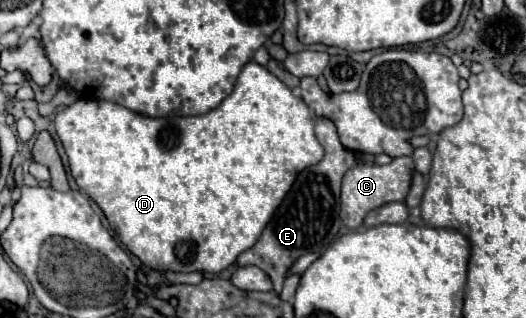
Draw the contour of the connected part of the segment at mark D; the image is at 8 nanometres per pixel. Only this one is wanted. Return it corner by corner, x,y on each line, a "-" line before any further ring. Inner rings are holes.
250,61
248,65
244,65
244,69
240,71
238,81
234,85
234,91
222,101
220,107
216,107
214,111
208,111
206,115
152,119
152,117
138,115
130,109
124,109
122,105
112,103
112,101
78,99
76,103
72,103
72,105
64,107
60,113
56,113
56,133
58,133
58,137
64,145
64,151
68,155
72,177
76,179
78,187
84,193
88,193
98,203
98,207
104,211
104,215
106,215
112,231
120,239
120,243
130,253
134,253
146,267
162,269
162,271
176,271
176,273
190,273
190,271
220,273
220,271
228,269
230,265
234,265
236,257
242,251
250,249
258,241
264,225
270,221
270,217
274,215
274,211
278,209
282,199
286,197
288,189
296,181
296,175
302,169
320,163
324,157
324,149
314,135
314,119
312,119
308,105
300,97
296,97
280,79
276,79
266,67
258,65
256,61

